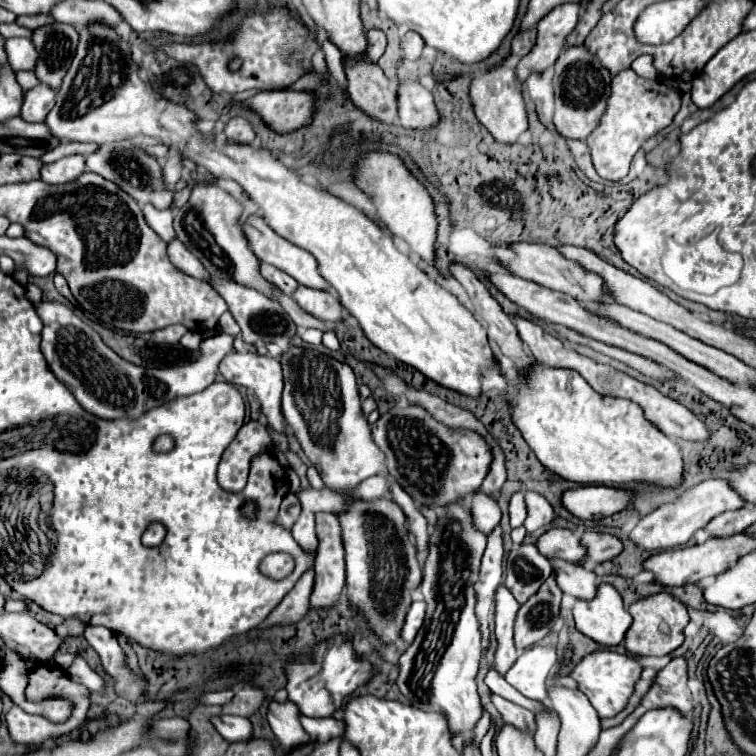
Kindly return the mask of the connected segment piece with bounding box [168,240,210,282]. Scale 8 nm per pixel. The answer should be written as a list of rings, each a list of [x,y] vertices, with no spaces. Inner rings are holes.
[[[174,240],[168,244],[168,256],[180,272],[184,272],[196,280],[210,282],[210,274],[202,268],[202,264],[196,260],[196,256],[180,240]]]

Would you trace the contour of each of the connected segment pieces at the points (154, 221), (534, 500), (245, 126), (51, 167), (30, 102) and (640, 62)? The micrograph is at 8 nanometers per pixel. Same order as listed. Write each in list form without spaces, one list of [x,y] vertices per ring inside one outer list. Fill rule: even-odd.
[[[144,206],[144,218],[148,226],[164,240],[170,242],[176,238],[176,232],[172,228],[172,218],[174,214],[170,210],[156,210],[154,206]]]
[[[537,492],[526,493],[526,506],[528,506],[528,518],[524,522],[524,528],[528,532],[544,528],[544,526],[548,526],[554,520],[553,507]]]
[[[232,118],[224,130],[226,140],[234,144],[252,144],[254,142],[254,130],[244,118]]]
[[[72,154],[72,156],[64,156],[58,162],[44,164],[40,174],[42,174],[42,180],[48,184],[66,184],[76,180],[84,170],[86,170],[86,164],[82,168],[82,154]]]
[[[38,84],[32,90],[24,92],[20,118],[24,118],[26,122],[44,122],[46,114],[54,106],[54,96],[56,96],[56,90],[52,90],[46,84]]]
[[[650,56],[636,58],[636,60],[632,62],[632,70],[634,70],[638,76],[642,76],[642,78],[650,78],[650,80],[656,78],[656,68],[654,68]]]

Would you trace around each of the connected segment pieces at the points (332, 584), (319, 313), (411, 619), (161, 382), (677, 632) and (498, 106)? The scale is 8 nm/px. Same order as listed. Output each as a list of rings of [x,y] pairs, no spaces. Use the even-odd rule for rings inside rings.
[[[320,512],[316,514],[316,534],[318,534],[318,554],[314,564],[314,590],[310,594],[310,610],[328,610],[334,608],[340,600],[340,592],[344,588],[344,548],[342,548],[342,534],[340,524],[334,514]]]
[[[298,286],[294,300],[302,310],[324,322],[342,322],[342,304],[334,292],[318,292],[306,286]]]
[[[424,600],[420,602],[412,602],[408,614],[406,614],[406,622],[404,622],[404,628],[402,628],[402,640],[406,644],[410,644],[418,632],[418,628],[422,626],[422,620],[424,620],[424,610],[426,610],[426,604]]]
[[[42,300],[34,308],[44,322],[42,354],[50,370],[74,394],[84,410],[108,420],[138,418],[146,410],[160,406],[176,396],[188,396],[204,390],[214,382],[220,360],[234,350],[234,336],[216,334],[200,342],[200,354],[194,362],[172,368],[142,368],[108,348],[100,334],[82,318],[78,318],[68,306]]]
[[[658,592],[654,596],[642,598],[638,602],[634,602],[628,612],[632,614],[634,622],[626,634],[626,650],[630,654],[636,656],[654,656],[654,658],[662,658],[672,654],[678,646],[682,646],[684,642],[684,628],[688,624],[688,610],[686,606],[676,600],[674,596],[670,596],[668,592]]]
[[[484,72],[480,74],[480,78],[472,78],[470,102],[478,122],[502,144],[514,144],[518,136],[528,130],[526,108],[514,72]]]

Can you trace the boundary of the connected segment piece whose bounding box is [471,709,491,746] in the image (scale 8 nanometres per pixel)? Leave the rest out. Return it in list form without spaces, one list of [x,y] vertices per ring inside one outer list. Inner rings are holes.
[[[482,709],[482,717],[476,724],[471,738],[471,740],[477,746],[480,745],[482,738],[486,735],[486,732],[488,731],[490,724],[491,724],[490,714],[485,709]]]

